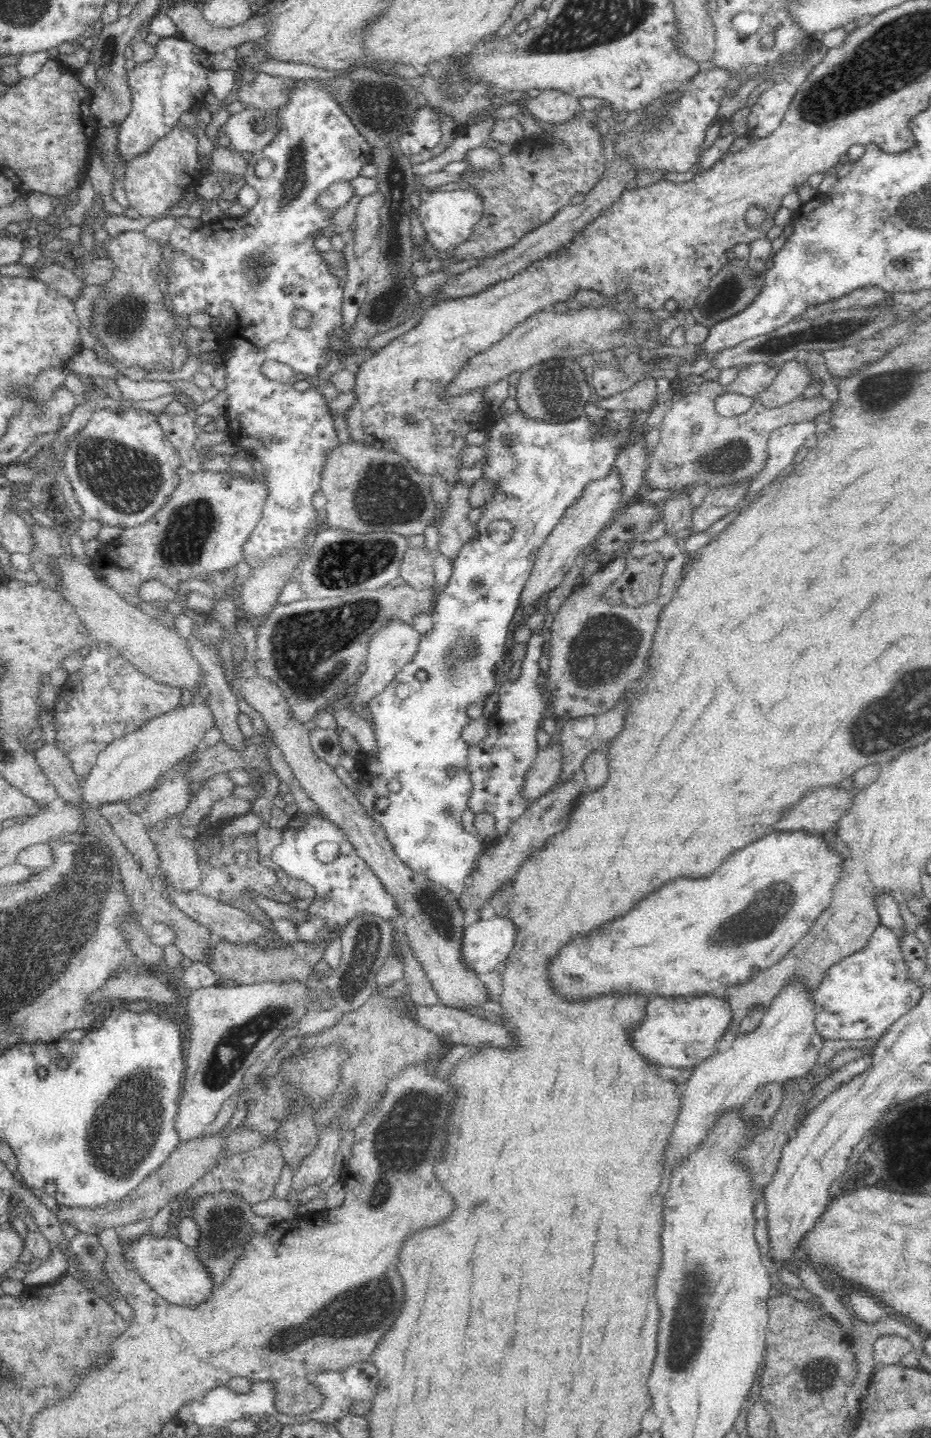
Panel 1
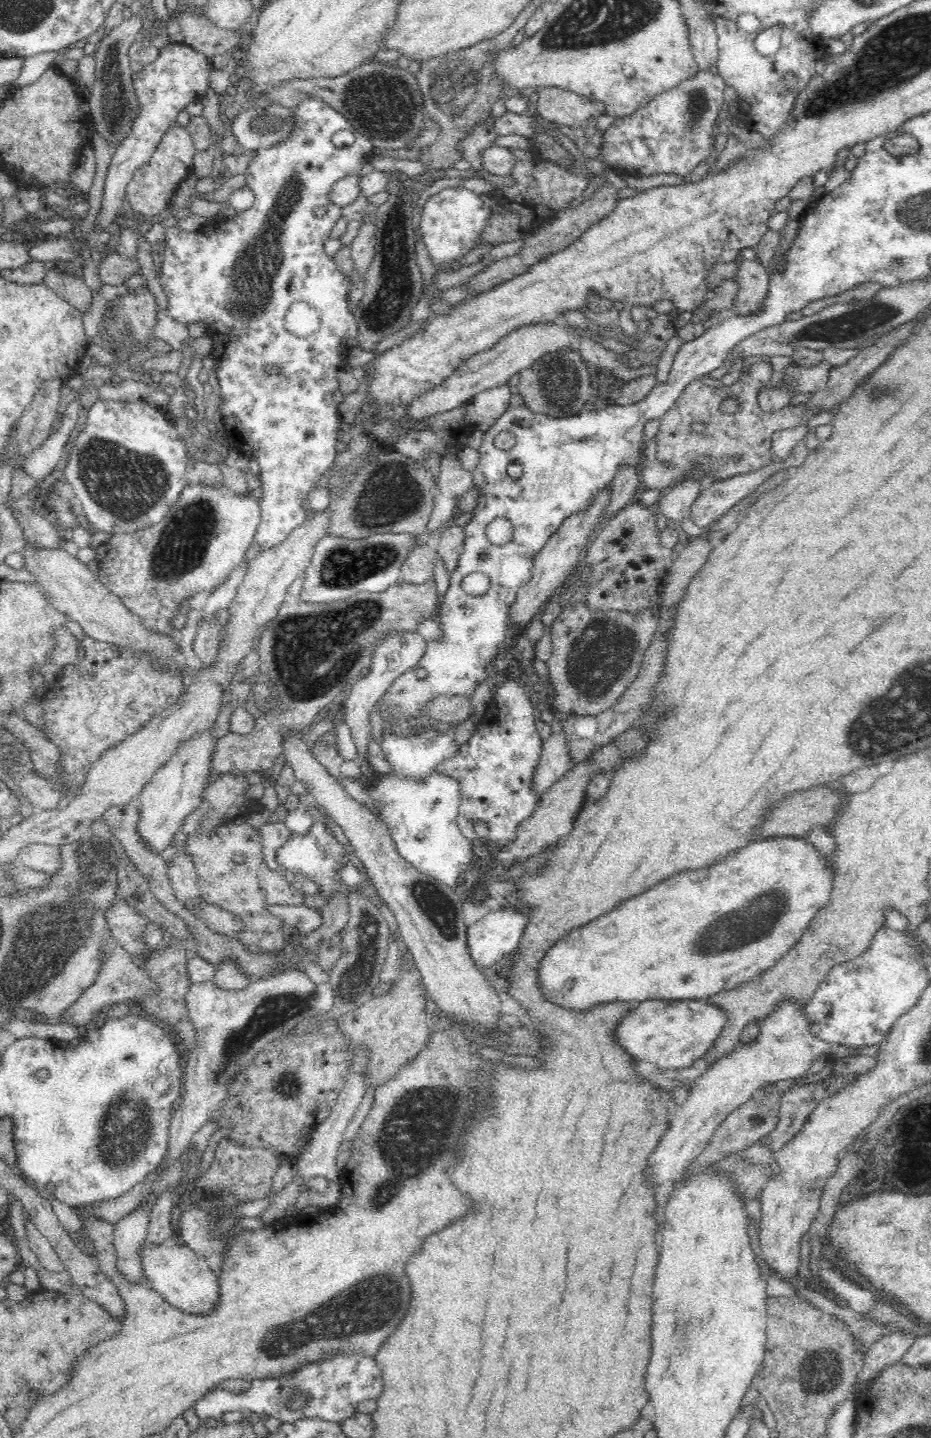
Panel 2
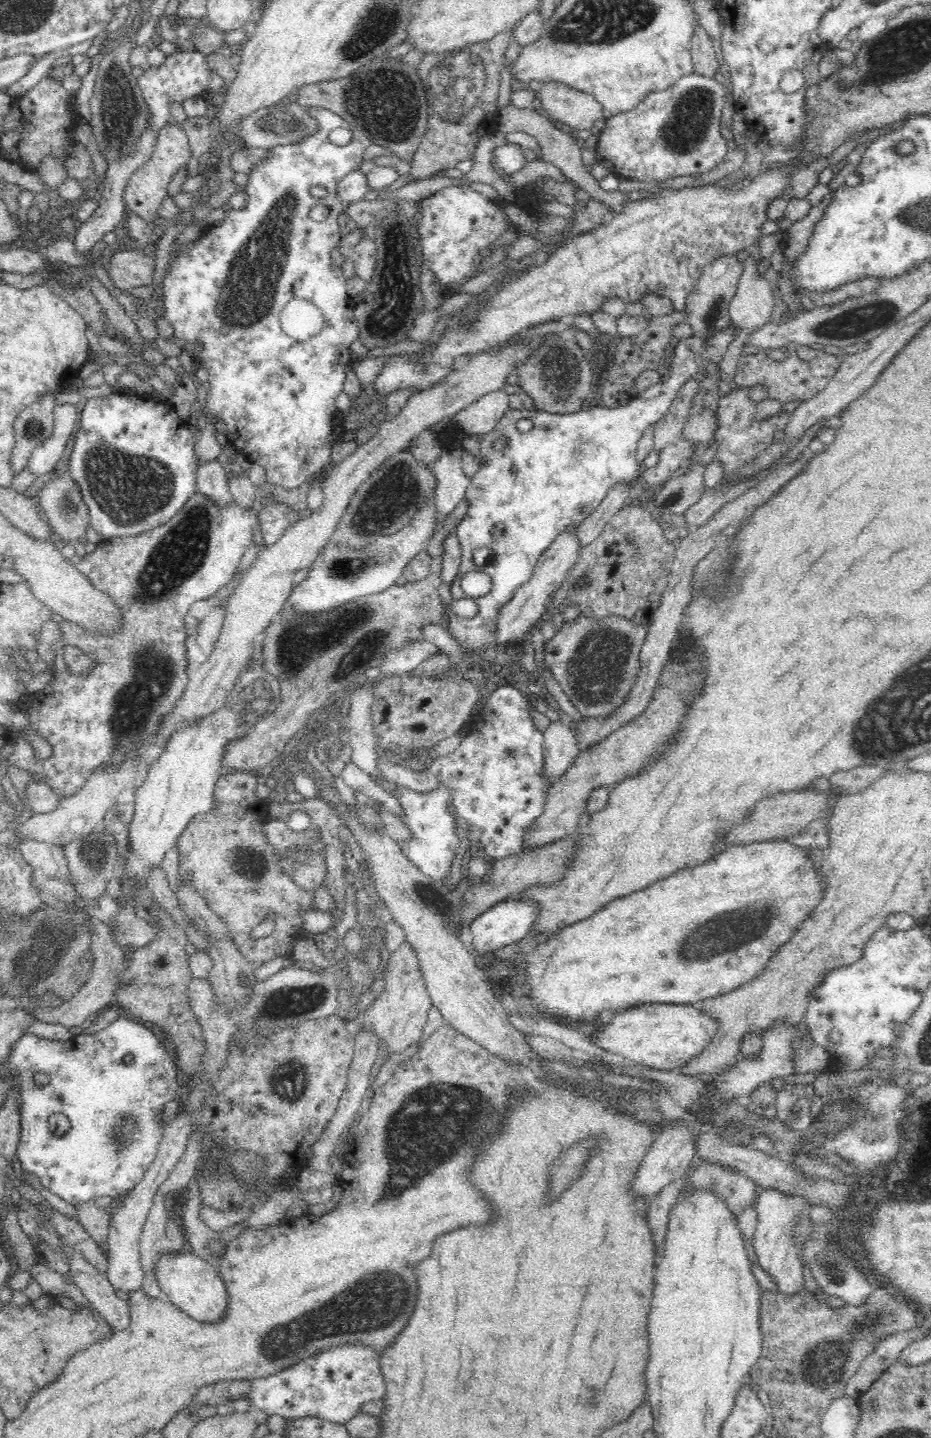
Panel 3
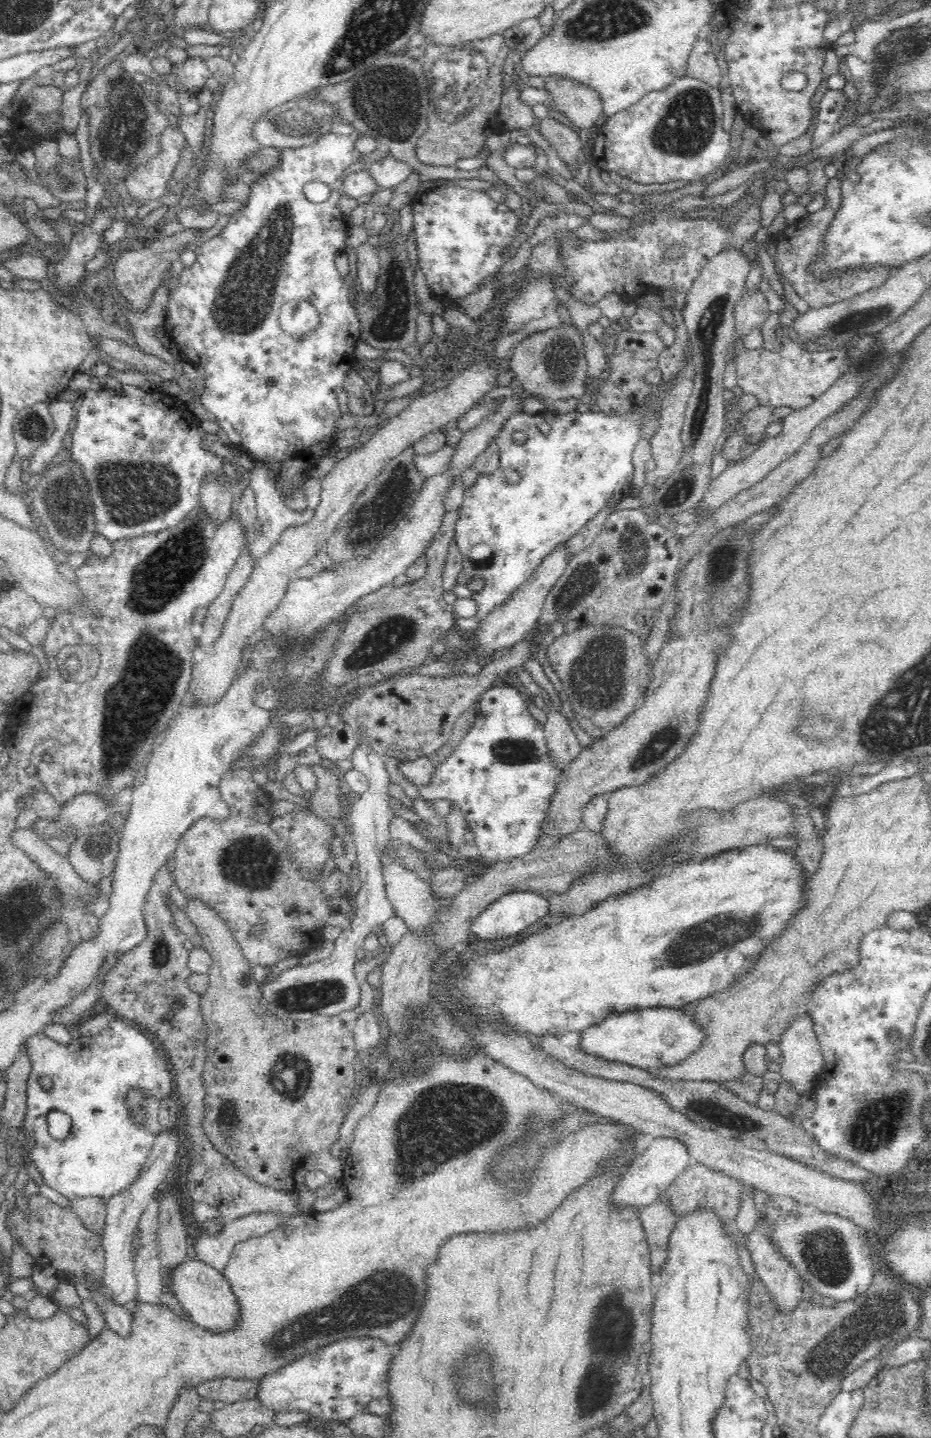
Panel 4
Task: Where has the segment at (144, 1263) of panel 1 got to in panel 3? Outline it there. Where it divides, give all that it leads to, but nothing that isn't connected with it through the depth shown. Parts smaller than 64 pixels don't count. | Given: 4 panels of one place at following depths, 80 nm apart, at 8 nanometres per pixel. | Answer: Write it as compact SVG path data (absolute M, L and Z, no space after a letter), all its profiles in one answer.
M164 1250L155 1264L155 1277L162 1292L169 1296L169 1301L183 1310L190 1318L204 1323L219 1321L228 1306L228 1293L218 1268L194 1253L178 1251L168 1253Z

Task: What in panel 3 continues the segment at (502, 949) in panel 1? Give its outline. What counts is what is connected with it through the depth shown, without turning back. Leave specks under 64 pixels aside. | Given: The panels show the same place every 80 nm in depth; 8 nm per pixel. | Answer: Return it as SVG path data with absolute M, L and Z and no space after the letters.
M508 898L500 902L470 923L470 932L474 937L472 951L476 951L482 956L488 956L488 954L494 954L501 948L517 944L520 940L526 938L538 916L540 916L540 909L534 901L520 901L520 899Z

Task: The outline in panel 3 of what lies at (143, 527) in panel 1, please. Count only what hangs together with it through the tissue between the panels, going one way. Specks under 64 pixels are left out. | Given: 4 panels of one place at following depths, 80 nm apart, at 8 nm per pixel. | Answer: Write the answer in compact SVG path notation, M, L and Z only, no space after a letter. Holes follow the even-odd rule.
M194 492L188 502L162 526L136 536L107 539L95 551L82 558L76 567L88 577L96 589L102 590L102 593L106 593L120 607L122 630L118 634L102 636L82 630L79 625L66 619L58 622L62 638L54 646L53 678L32 696L32 702L28 704L30 712L26 712L38 735L52 745L52 756L48 760L40 760L34 754L32 742L23 738L23 732L18 736L9 733L8 762L31 772L32 780L48 783L58 798L62 798L76 794L87 778L104 765L123 763L124 759L130 757L131 750L140 746L140 740L154 734L161 723L160 718L173 710L189 682L190 670L186 656L186 639L189 633L186 633L183 618L190 612L193 602L206 602L207 598L213 597L229 584L248 546L254 544L256 518L254 509L246 509L235 504L234 500L218 507L202 493ZM66 646L78 646L82 648L81 657L96 660L92 674L82 678L84 682L80 690L86 696L80 696L80 702L68 702L64 698L68 694L58 692L60 682L63 682L62 673L58 670L58 660L62 658Z

